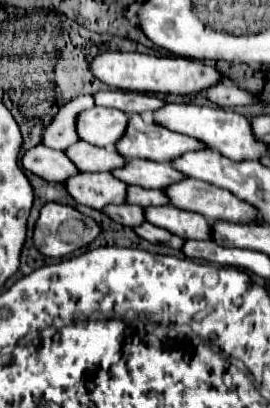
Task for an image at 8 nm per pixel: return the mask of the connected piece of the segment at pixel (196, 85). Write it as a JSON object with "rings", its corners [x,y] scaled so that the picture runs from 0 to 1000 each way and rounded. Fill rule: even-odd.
{"rings":[[[393,125],[341,145],[333,154],[341,179],[393,208],[422,218],[459,223],[526,223],[526,228],[644,228],[644,233],[719,233],[778,218],[785,208],[837,194],[830,179],[815,179],[785,159],[756,159],[719,145],[689,140],[578,140],[578,135],[533,135],[533,130],[444,130],[444,125]]]}

